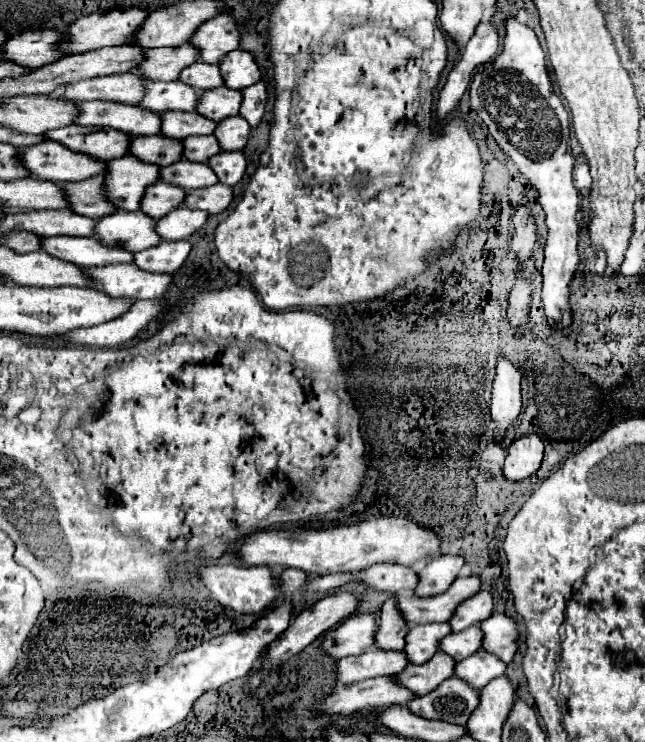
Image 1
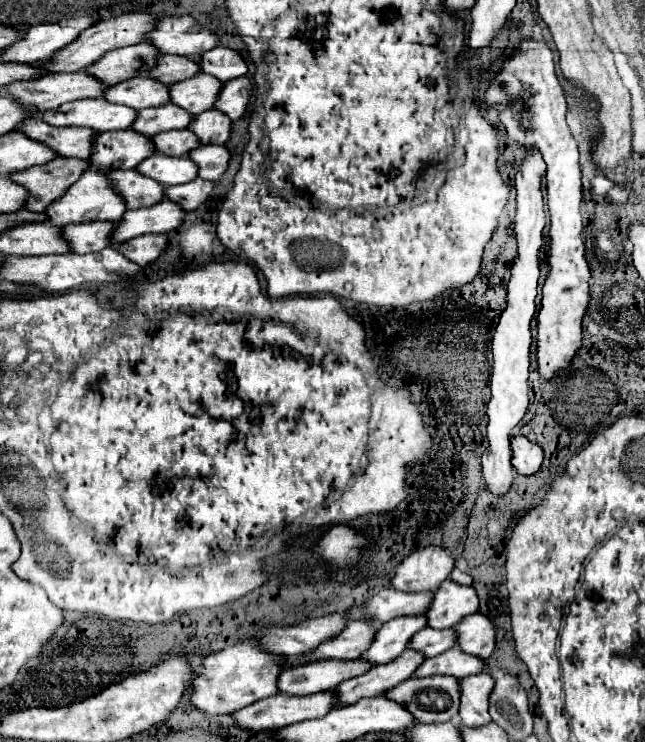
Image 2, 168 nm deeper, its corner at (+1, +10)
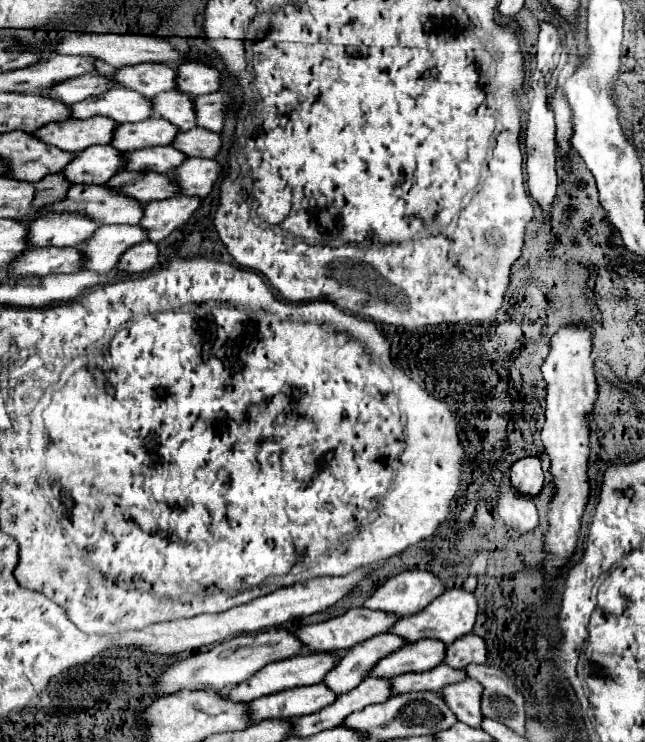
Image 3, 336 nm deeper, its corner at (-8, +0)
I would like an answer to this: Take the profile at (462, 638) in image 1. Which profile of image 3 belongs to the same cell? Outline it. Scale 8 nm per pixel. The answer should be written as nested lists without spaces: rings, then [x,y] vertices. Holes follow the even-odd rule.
[[[418,640],[380,660],[380,664],[376,664],[368,676],[392,678],[408,672],[426,672],[444,662],[444,652],[446,644],[440,644],[440,640]]]

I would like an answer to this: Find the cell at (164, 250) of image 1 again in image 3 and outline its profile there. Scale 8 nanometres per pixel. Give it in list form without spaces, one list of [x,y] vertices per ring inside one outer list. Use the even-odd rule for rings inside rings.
[[[146,240],[146,244],[136,244],[128,252],[124,252],[116,268],[128,274],[144,274],[152,270],[156,264],[158,264],[158,244]]]

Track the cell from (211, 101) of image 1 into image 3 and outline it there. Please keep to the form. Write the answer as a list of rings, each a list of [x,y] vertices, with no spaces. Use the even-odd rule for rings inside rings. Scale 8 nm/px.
[[[170,90],[170,92],[162,92],[160,96],[156,96],[152,104],[154,104],[154,112],[160,118],[176,124],[180,132],[186,132],[196,126],[196,106],[194,106],[192,96],[180,90]]]

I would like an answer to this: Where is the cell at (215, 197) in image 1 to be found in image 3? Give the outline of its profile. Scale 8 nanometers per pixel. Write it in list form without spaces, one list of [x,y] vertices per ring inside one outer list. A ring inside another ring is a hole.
[[[174,196],[158,202],[148,202],[144,208],[144,220],[140,226],[148,230],[148,238],[152,242],[160,242],[172,230],[184,226],[190,216],[202,206],[200,196]]]

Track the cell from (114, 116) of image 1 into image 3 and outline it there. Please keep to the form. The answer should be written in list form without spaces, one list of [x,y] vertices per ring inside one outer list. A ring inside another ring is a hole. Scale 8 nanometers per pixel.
[[[92,116],[88,120],[72,118],[64,122],[52,122],[34,134],[52,146],[58,146],[60,150],[78,154],[94,144],[110,144],[112,132],[116,132],[116,120],[106,116]]]

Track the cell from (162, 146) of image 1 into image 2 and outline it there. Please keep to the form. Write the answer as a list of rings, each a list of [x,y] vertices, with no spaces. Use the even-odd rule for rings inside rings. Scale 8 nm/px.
[[[111,130],[107,134],[95,134],[89,166],[97,170],[137,168],[143,158],[153,154],[151,144],[151,138],[135,134],[135,130]]]

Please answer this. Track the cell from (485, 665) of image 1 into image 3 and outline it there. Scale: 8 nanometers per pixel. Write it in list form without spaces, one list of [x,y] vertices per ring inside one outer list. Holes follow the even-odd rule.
[[[440,664],[428,672],[412,672],[404,676],[392,678],[394,694],[400,692],[418,692],[418,690],[430,690],[430,692],[440,692],[444,686],[462,682],[466,680],[466,672],[452,668],[448,664]]]

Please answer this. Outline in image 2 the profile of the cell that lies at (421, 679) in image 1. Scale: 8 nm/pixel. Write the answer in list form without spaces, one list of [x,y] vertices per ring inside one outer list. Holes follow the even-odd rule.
[[[407,648],[393,662],[371,666],[371,670],[367,670],[367,674],[355,676],[335,688],[335,690],[339,690],[339,706],[349,706],[361,698],[383,696],[389,688],[411,678],[415,672],[415,666],[419,666],[419,662],[423,662],[423,660],[425,658],[421,654]]]

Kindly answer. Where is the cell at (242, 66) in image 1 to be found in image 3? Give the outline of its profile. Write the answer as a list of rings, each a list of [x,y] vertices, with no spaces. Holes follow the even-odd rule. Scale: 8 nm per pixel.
[[[186,62],[178,66],[178,90],[188,92],[190,96],[202,96],[218,92],[222,86],[222,74],[202,62]]]

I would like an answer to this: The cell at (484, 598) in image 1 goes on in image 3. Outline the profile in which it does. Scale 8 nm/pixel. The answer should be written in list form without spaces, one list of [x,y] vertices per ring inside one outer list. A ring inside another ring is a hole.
[[[452,588],[452,590],[446,590],[442,596],[438,596],[432,604],[428,604],[428,608],[412,616],[400,618],[390,632],[406,638],[406,642],[416,642],[422,638],[436,638],[436,640],[442,640],[444,644],[452,644],[460,636],[466,636],[468,632],[472,632],[476,624],[476,614],[478,614],[478,604],[476,604],[474,594],[462,588]]]

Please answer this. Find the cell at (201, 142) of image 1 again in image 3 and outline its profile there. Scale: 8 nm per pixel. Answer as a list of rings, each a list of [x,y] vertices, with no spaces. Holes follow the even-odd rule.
[[[156,146],[156,148],[142,148],[140,152],[126,154],[128,164],[126,170],[152,170],[152,172],[172,172],[176,170],[188,156],[174,146]]]

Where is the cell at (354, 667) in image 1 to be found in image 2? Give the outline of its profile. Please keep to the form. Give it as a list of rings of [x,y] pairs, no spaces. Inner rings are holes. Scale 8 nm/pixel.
[[[363,660],[311,662],[307,666],[281,670],[281,674],[277,678],[277,688],[279,688],[279,692],[295,694],[295,696],[317,694],[323,690],[333,690],[341,682],[363,674],[369,668],[371,668],[371,664],[363,662]]]

